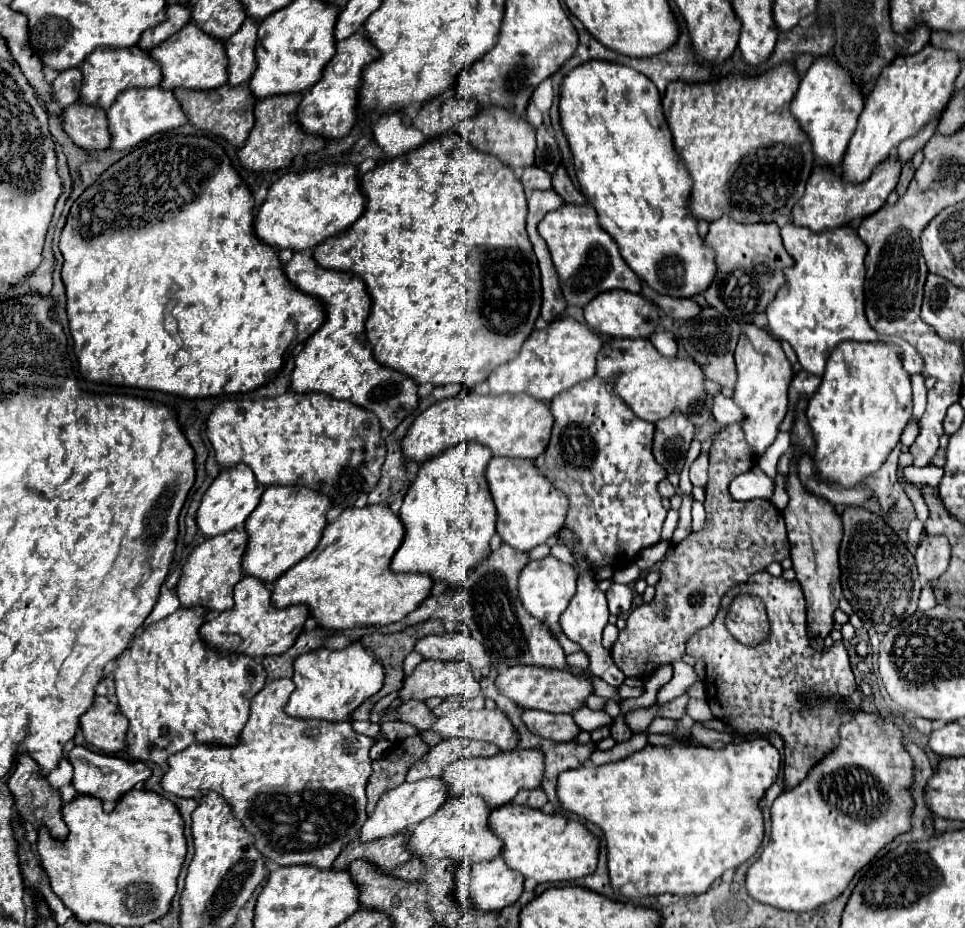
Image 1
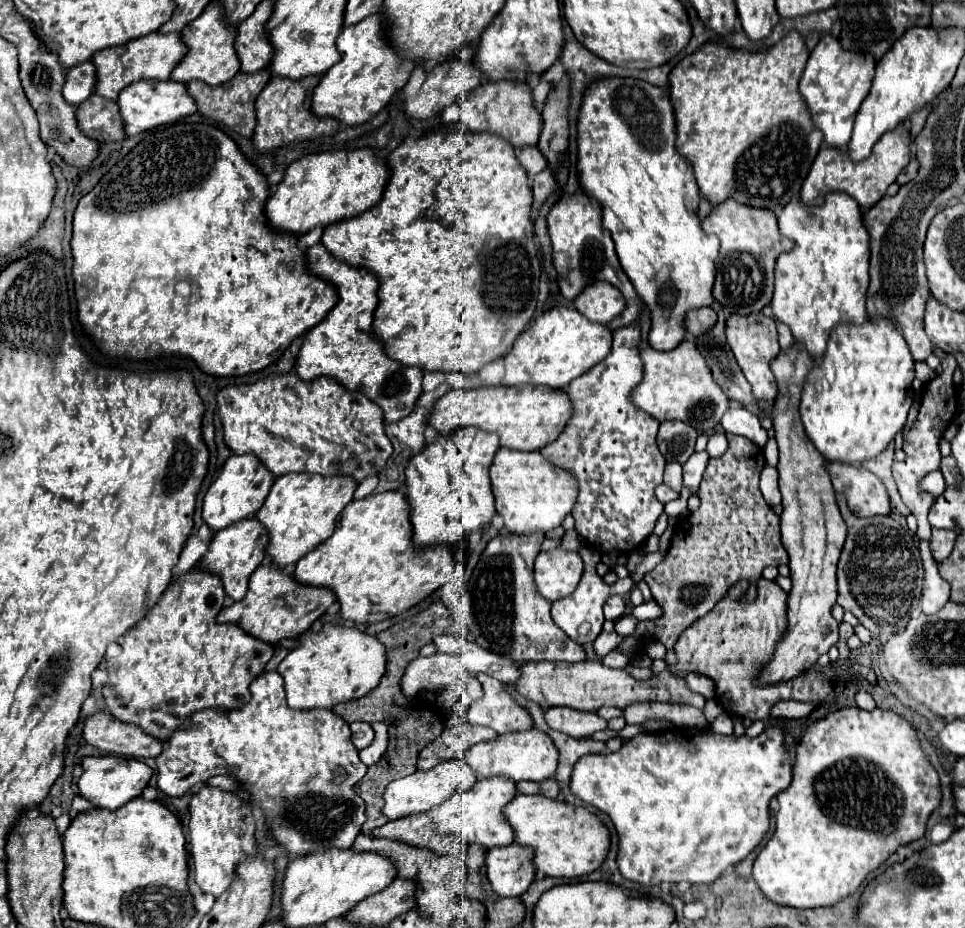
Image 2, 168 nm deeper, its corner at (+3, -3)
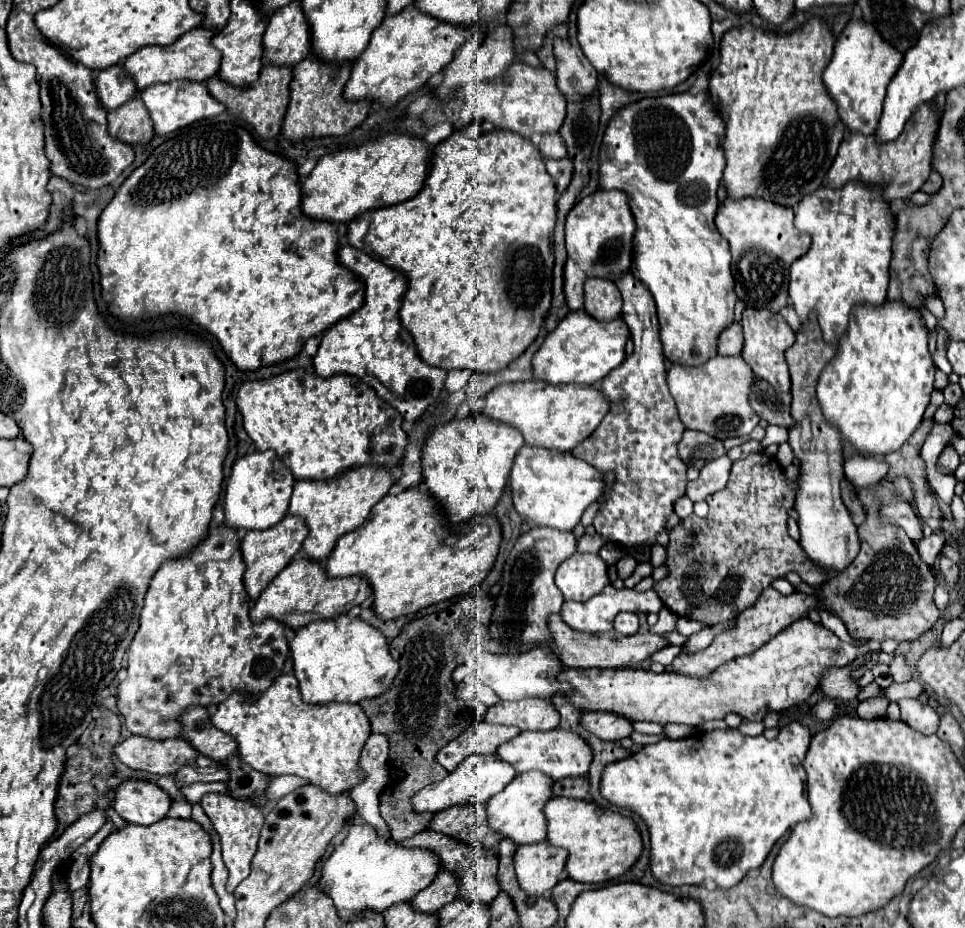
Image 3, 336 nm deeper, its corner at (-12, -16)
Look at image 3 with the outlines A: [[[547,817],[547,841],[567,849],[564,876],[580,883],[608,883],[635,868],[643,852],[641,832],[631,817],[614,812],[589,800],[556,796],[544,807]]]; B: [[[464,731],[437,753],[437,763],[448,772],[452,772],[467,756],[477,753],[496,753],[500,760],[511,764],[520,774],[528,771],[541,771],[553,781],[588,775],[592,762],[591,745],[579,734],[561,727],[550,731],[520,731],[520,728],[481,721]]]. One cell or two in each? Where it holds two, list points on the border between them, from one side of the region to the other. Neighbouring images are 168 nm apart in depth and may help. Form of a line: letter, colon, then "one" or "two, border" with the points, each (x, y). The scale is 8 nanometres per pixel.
A: one
B: two, border (520, 733), (504, 742), (496, 752)

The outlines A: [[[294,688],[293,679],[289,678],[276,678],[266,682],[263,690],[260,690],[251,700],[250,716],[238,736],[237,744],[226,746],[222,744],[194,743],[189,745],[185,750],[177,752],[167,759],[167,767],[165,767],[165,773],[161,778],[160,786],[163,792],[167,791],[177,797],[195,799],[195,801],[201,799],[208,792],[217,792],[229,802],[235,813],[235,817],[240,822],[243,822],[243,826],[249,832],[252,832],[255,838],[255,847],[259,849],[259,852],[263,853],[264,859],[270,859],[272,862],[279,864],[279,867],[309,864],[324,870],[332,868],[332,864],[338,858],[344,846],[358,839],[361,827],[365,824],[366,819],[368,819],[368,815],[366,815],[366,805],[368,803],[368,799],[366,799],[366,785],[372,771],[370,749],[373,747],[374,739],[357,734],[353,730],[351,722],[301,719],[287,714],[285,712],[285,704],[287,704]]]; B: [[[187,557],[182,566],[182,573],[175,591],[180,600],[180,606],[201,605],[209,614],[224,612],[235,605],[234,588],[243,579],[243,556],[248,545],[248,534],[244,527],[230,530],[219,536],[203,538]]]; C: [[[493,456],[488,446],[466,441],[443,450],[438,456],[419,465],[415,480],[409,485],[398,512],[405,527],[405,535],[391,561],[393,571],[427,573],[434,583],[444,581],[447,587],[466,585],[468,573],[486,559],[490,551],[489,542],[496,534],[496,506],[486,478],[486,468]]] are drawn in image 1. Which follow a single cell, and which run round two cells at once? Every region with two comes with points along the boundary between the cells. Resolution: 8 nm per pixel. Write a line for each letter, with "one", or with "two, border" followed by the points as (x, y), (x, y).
A: one
B: one
C: one

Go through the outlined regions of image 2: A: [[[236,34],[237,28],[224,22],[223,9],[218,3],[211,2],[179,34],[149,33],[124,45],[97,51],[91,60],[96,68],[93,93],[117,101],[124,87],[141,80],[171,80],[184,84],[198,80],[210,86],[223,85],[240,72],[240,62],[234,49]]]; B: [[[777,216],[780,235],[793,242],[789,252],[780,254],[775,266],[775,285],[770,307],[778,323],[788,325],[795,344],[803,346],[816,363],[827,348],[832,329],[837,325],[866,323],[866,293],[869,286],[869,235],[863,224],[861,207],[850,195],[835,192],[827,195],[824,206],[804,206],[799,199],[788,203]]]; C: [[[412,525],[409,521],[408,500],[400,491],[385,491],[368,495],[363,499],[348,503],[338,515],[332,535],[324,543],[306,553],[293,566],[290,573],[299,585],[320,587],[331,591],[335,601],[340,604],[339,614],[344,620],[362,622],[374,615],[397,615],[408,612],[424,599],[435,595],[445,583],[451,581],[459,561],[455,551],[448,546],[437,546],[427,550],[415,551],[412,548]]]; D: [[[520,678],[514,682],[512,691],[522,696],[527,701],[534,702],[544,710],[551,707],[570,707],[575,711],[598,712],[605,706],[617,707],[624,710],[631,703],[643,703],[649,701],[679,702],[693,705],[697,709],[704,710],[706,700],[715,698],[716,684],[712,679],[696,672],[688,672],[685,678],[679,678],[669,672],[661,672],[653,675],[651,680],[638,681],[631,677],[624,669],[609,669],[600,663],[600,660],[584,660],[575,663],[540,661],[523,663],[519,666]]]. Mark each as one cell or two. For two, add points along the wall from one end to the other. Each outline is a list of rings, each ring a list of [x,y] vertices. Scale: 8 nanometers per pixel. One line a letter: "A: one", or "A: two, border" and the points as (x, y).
A: two, border (179, 34), (184, 46), (184, 53), (169, 73), (169, 79)
B: one
C: one
D: two, border (684, 678), (684, 682), (692, 691), (701, 694), (707, 699)

